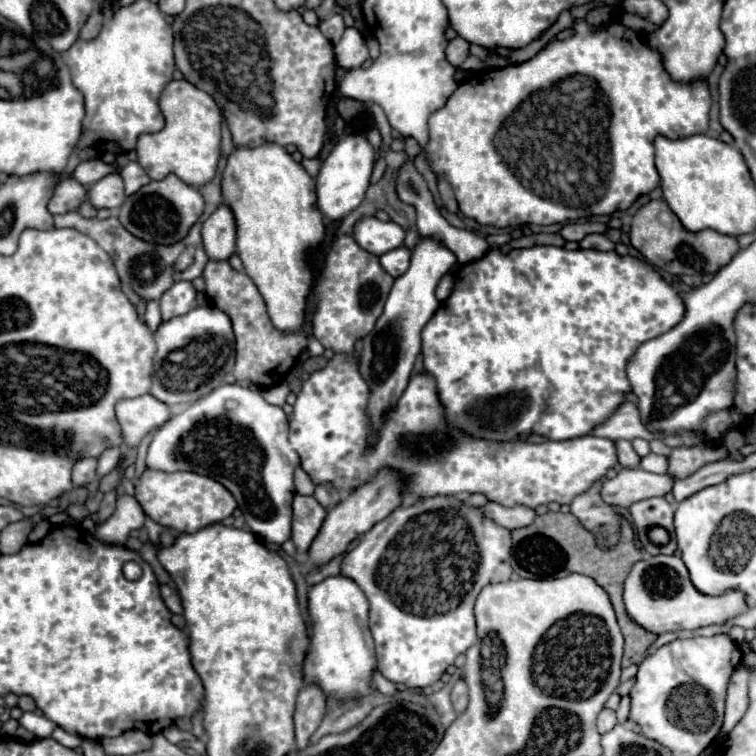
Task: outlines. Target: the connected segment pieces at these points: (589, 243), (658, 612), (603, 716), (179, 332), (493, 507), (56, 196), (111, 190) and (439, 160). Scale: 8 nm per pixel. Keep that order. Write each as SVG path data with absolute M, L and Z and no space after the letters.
M588 234L584 240L580 240L580 248L594 248L594 250L614 250L614 242L610 242L606 236L602 234Z
M646 556L632 566L624 580L624 606L632 622L652 634L666 634L678 630L698 630L710 624L722 624L746 610L742 592L728 592L722 596L700 594L690 578L680 556Z
M604 708L604 710L600 712L600 716L598 716L598 732L604 734L604 732L612 730L614 726L616 726L616 712Z
M204 304L194 308L184 316L176 316L168 322L162 322L154 334L156 354L154 354L154 372L150 394L160 402L172 404L192 404L216 390L224 376L234 368L236 344L232 332L232 320L220 308Z
M488 502L486 506L480 508L484 516L488 516L492 522L500 524L502 528L508 528L508 530L514 530L514 528L524 528L528 524L532 524L532 520L536 518L534 510L532 508L526 508L526 506L514 506L514 508L506 508L506 506L500 506L496 502Z
M64 178L56 182L52 200L48 202L48 210L50 214L66 214L70 210L76 210L84 198L86 198L84 186L72 178Z
M112 172L98 180L88 192L88 200L94 208L120 208L120 204L124 204L126 200L120 174Z
M574 20L574 34L566 40L554 40L544 46L532 60L522 64L512 64L506 68L490 68L480 76L464 82L448 98L446 106L436 110L430 116L430 142L426 146L426 156L432 162L432 170L440 176L444 174L454 188L458 208L464 216L474 218L480 224L492 224L498 228L520 226L520 224L556 224L566 220L588 218L588 214L612 214L616 210L628 210L632 202L654 190L660 182L654 166L654 136L664 134L666 138L684 138L702 134L708 130L708 112L710 112L710 90L706 80L676 82L664 72L660 64L660 52L652 52L648 44L638 36L636 30L626 28L622 22L610 22L602 28L590 26L586 20Z

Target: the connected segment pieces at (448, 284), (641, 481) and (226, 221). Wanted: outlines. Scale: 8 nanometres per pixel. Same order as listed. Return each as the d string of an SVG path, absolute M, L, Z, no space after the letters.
M444 276L444 278L440 280L438 288L436 288L436 298L438 298L440 302L444 302L444 300L450 296L450 292L452 292L452 276Z
M622 468L616 478L602 484L600 496L610 506L630 508L640 500L664 496L672 490L672 484L674 478L670 478L668 474L652 474L640 468Z
M220 204L216 212L202 224L202 242L210 260L228 260L232 256L236 246L236 222L226 204Z

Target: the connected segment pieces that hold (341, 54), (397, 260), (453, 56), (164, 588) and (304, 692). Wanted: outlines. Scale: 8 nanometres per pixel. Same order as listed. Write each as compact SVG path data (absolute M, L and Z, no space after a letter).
M346 28L342 40L334 46L336 62L340 68L358 68L364 60L368 60L368 48L364 44L362 34L356 28Z
M400 246L400 248L396 248L396 250L390 250L390 252L382 254L382 256L380 256L380 264L382 264L382 268L384 268L390 276L398 278L400 274L404 274L404 272L408 270L408 266L410 266L410 256L412 256L412 252L410 252L408 248Z
M456 36L454 40L450 40L448 42L448 48L446 48L446 60L452 64L452 66L460 66L464 60L466 60L466 56L468 56L468 42L464 40L464 38L460 38L460 36Z
M162 584L160 592L162 592L162 600L168 606L168 610L174 612L174 614L182 614L182 602L180 602L178 592L174 588L170 588L168 584Z
M308 684L300 690L294 710L294 726L296 726L296 742L298 748L306 748L312 732L320 726L326 712L326 698L320 688Z

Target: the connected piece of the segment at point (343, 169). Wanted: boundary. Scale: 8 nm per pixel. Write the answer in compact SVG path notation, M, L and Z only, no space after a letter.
M352 134L340 140L332 148L328 158L322 162L320 174L316 176L316 208L322 212L322 216L328 220L342 220L352 210L356 210L364 200L372 168L374 168L374 150L368 144L366 136Z

